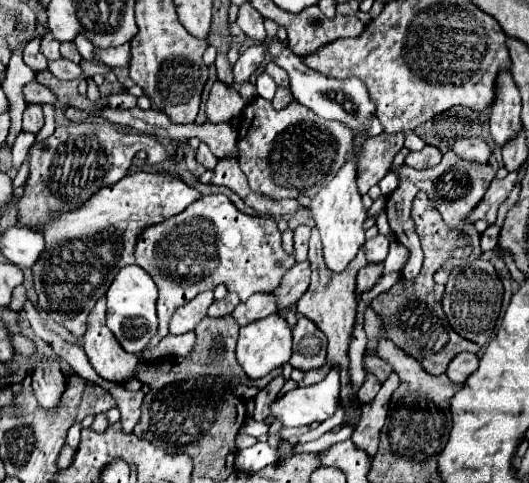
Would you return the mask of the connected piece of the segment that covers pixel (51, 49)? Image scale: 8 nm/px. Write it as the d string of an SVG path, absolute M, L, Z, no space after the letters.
M51 32L46 33L42 37L40 51L48 61L61 58L60 42L57 42Z

